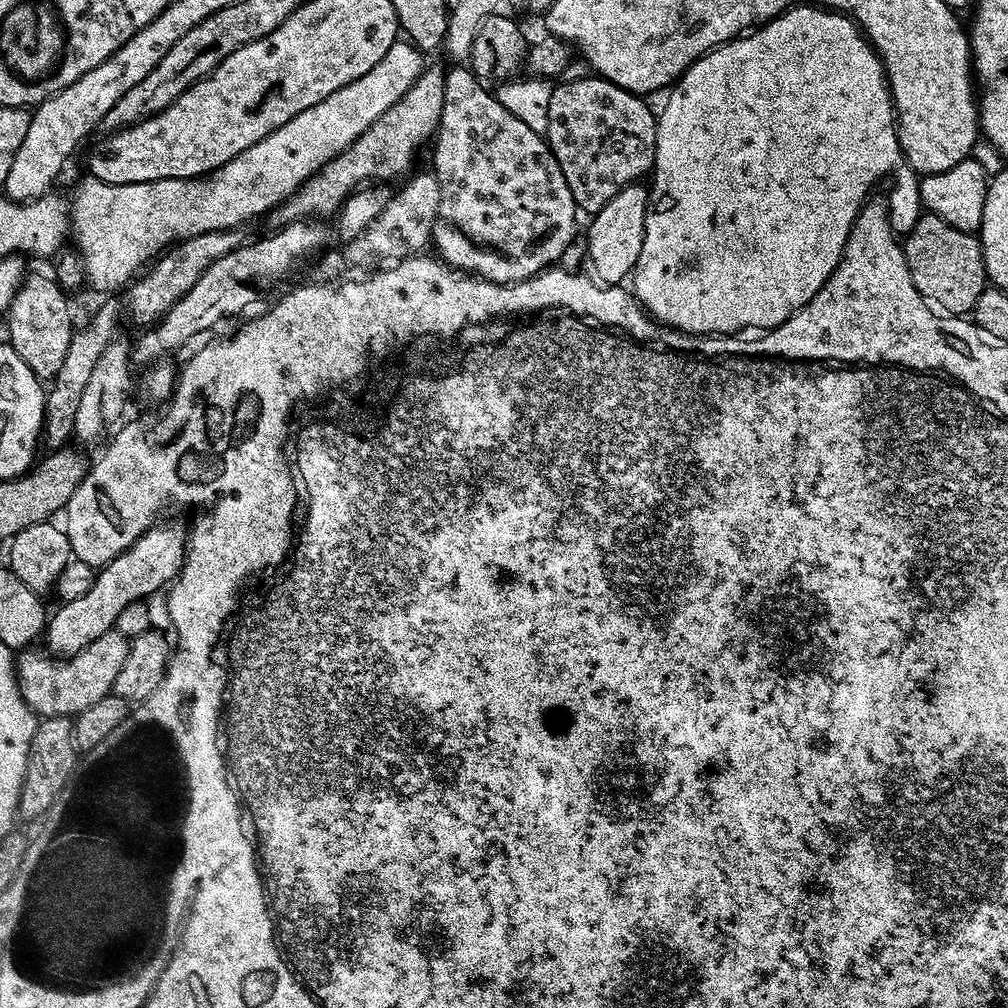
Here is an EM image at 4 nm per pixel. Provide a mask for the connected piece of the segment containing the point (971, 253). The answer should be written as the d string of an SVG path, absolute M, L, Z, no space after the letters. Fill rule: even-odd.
M922 214L914 230L903 237L902 247L910 278L925 300L935 305L941 313L950 316L971 313L978 302L978 294L982 294L989 283L979 235L954 230L950 222L942 222L942 218L931 214Z

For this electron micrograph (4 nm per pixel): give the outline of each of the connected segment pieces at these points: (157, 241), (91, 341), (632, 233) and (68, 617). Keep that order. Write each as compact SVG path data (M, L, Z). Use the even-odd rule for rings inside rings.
M411 42L392 44L386 58L382 58L378 66L362 74L362 78L334 90L330 98L310 106L310 110L294 114L290 122L278 126L278 130L254 142L254 146L242 150L242 154L217 168L207 178L166 178L133 184L111 184L95 178L82 181L72 196L72 236L76 239L78 259L84 265L87 287L92 287L96 292L116 292L120 287L123 289L149 261L159 257L173 242L207 232L236 230L244 226L240 224L247 220L279 208L318 169L346 151L375 120L382 118L382 114L386 114L386 110L394 106L394 102L398 102L398 98L402 98L402 94L406 94L406 90L410 90L410 86L414 86L426 67L426 61L420 52L423 51Z
M112 304L102 305L85 328L77 327L73 331L70 346L66 350L66 359L62 361L62 370L58 370L58 374L52 377L46 392L42 440L45 445L49 444L49 449L63 448L73 439L74 414L78 414L78 401L82 398L82 390L86 390L86 382L90 382L90 373L98 363L98 358L102 358L104 347L111 344L117 335L115 332L116 308Z
M643 183L628 184L619 190L614 198L610 198L600 212L591 217L592 225L588 228L588 260L596 267L595 279L605 286L616 286L627 281L632 275L632 269L638 262L638 254L642 254L642 242L644 241L644 223L646 222L646 210L648 209L648 188Z
M176 524L165 528L153 526L132 543L122 554L96 572L96 581L74 602L63 602L56 613L49 615L42 633L47 651L56 658L71 658L83 652L86 646L98 642L102 634L113 631L118 614L130 606L130 602L145 601L159 588L167 589L180 575L186 559L186 532Z

